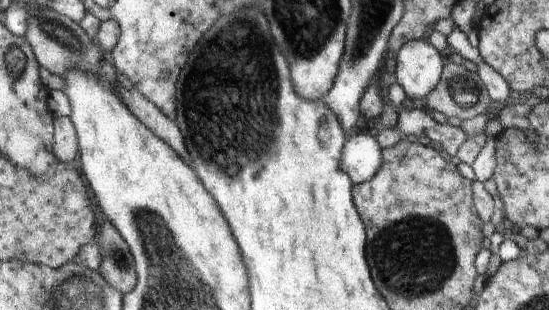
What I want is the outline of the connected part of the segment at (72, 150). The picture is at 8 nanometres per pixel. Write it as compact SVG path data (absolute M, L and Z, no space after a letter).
M54 116L53 138L53 152L58 154L58 160L76 163L79 146L74 124L69 117Z

